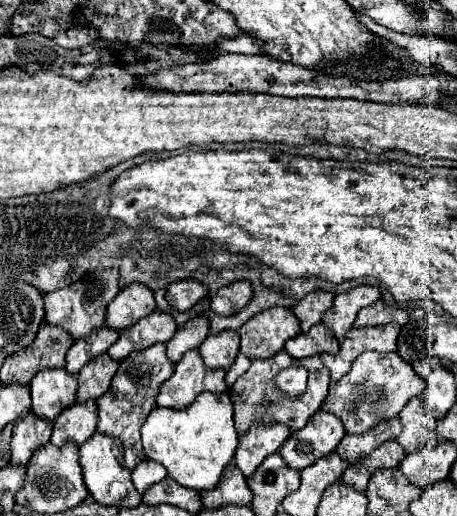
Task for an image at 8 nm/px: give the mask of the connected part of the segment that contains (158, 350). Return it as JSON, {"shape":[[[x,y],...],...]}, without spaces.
{"shape":[[[157,343],[139,353],[131,353],[125,361],[119,363],[111,389],[103,397],[97,399],[97,407],[99,407],[97,431],[121,439],[121,443],[125,447],[125,465],[129,469],[133,469],[137,463],[147,459],[143,445],[141,445],[139,431],[141,431],[141,425],[145,423],[145,417],[155,407],[155,397],[159,393],[159,385],[163,381],[167,381],[167,377],[173,375],[173,369],[175,369],[175,365],[165,357],[163,343]]]}

